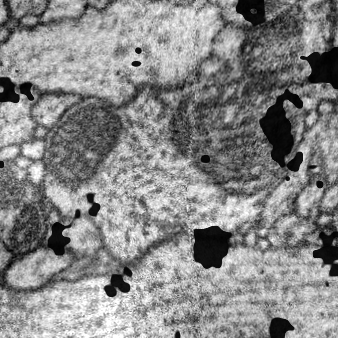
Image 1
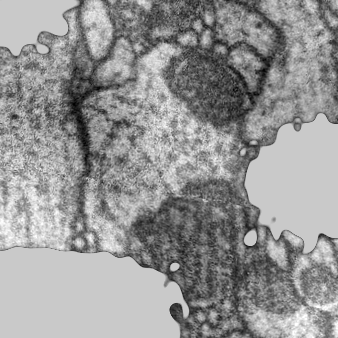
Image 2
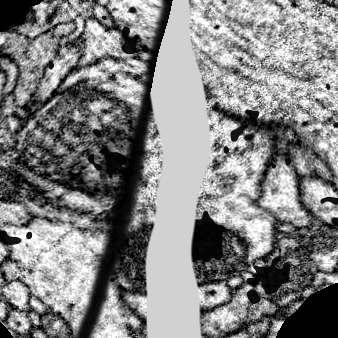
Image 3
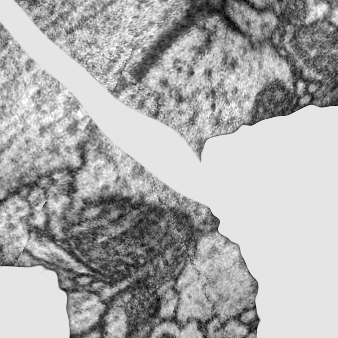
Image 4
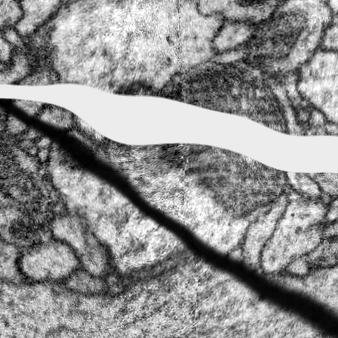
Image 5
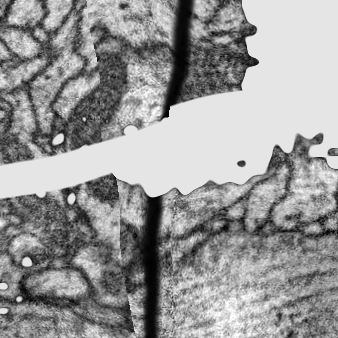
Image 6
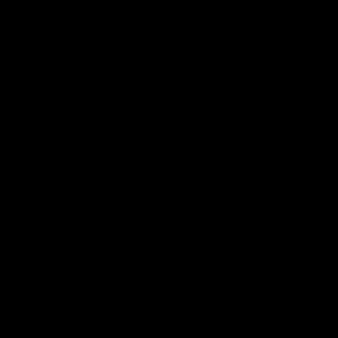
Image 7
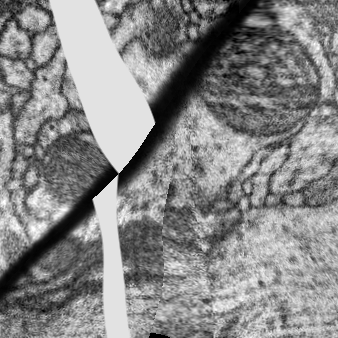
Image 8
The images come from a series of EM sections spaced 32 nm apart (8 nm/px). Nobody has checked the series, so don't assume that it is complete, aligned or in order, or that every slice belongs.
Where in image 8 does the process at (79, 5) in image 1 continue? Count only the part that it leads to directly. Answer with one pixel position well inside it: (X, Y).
(44, 46)

